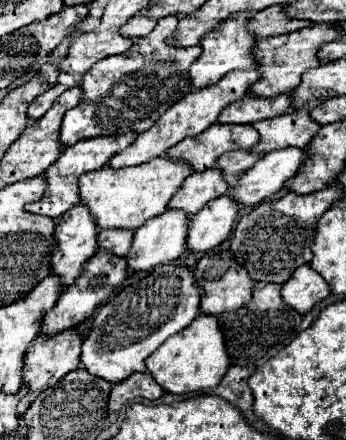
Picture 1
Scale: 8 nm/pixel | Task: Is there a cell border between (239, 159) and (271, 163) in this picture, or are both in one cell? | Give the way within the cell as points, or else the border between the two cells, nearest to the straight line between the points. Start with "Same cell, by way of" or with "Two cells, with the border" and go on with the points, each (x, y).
Two cells, with the border (229, 187), (236, 187), (240, 178), (258, 160), (261, 160), (264, 154)

